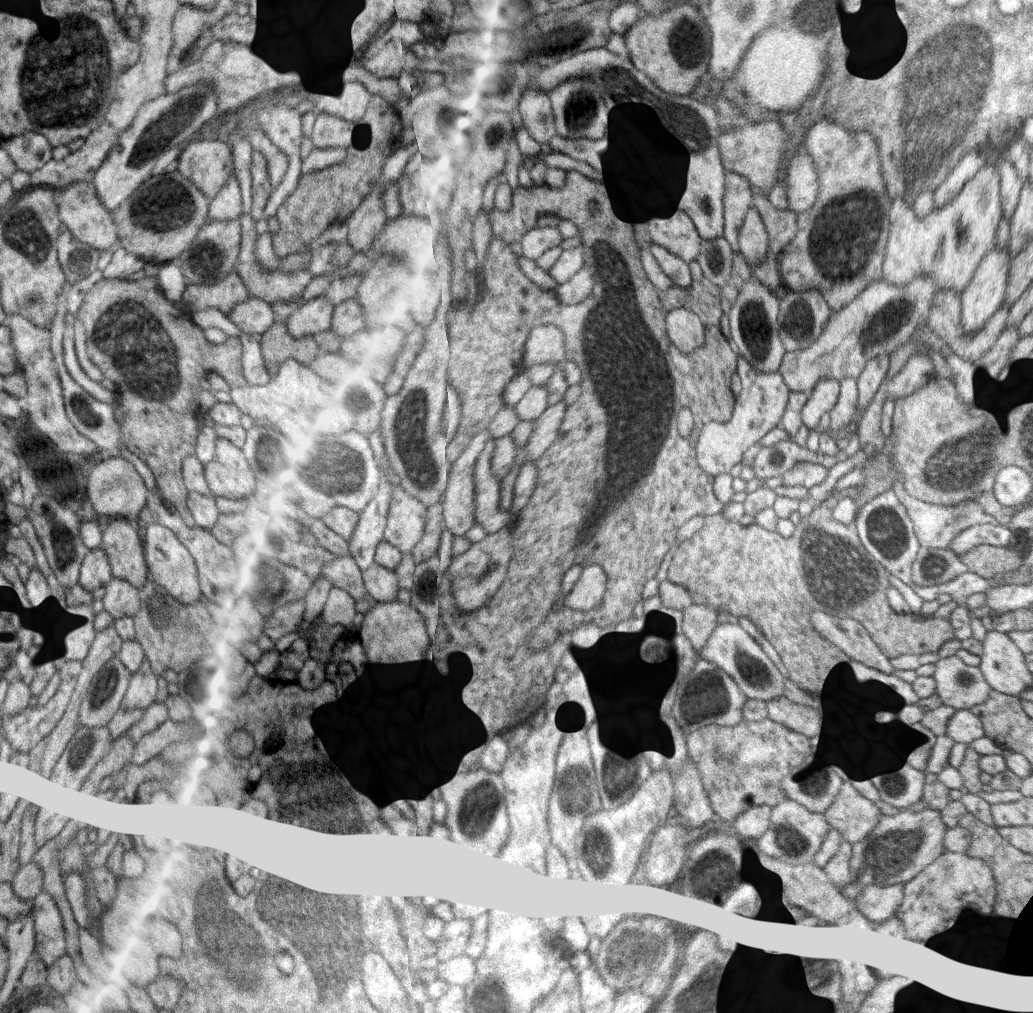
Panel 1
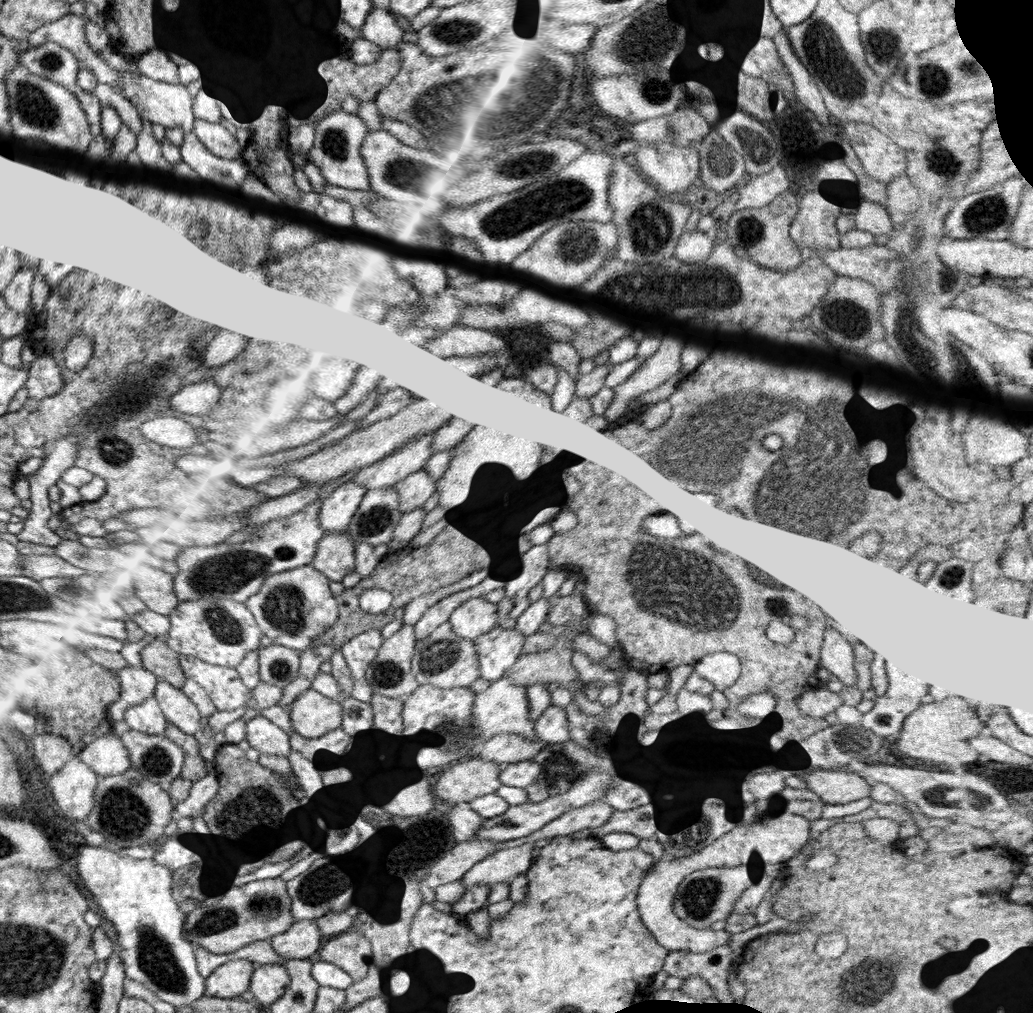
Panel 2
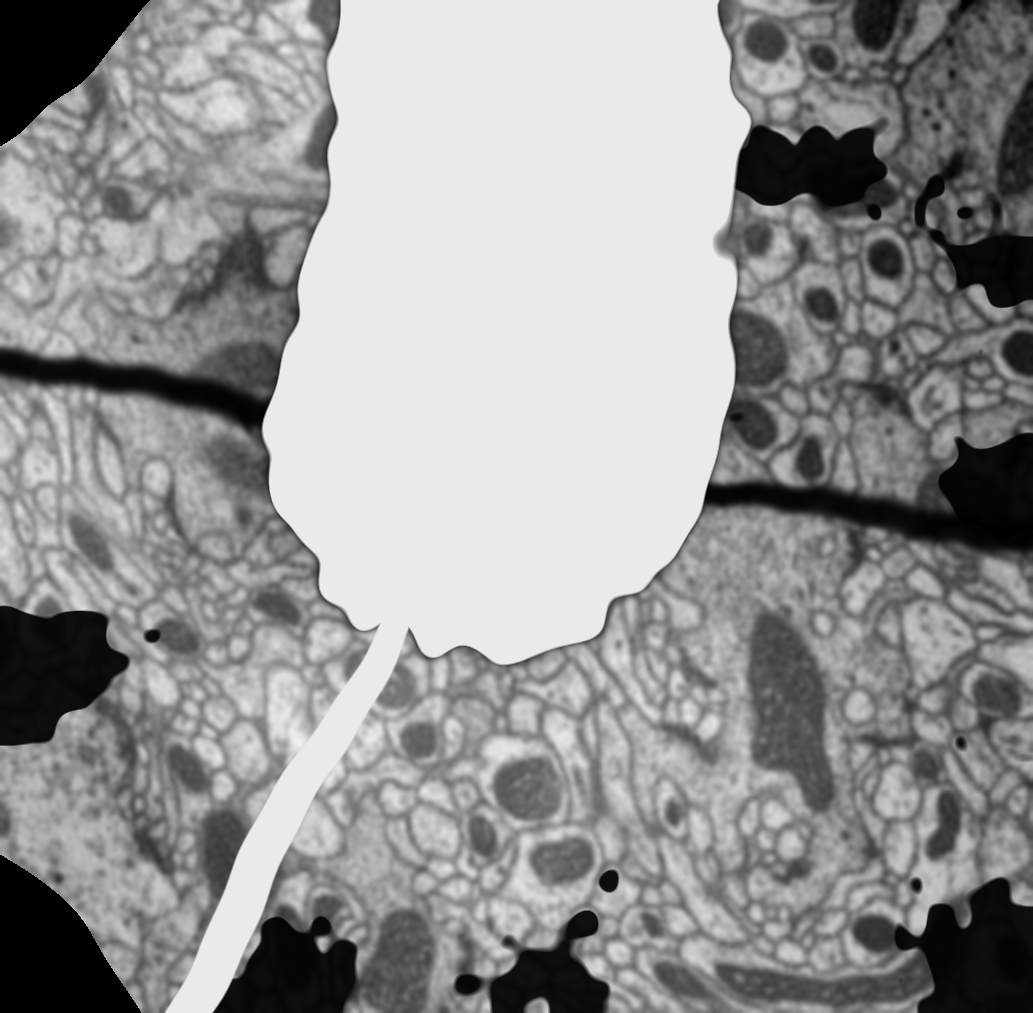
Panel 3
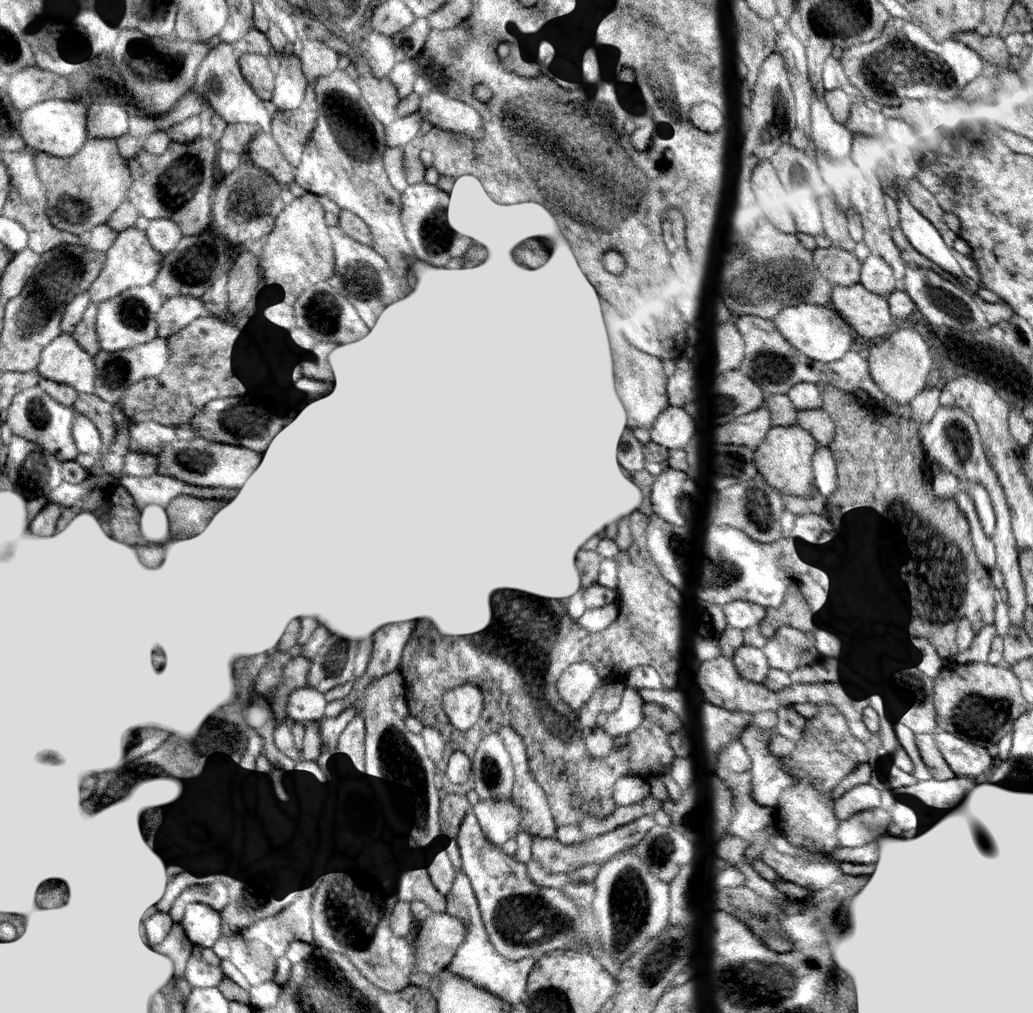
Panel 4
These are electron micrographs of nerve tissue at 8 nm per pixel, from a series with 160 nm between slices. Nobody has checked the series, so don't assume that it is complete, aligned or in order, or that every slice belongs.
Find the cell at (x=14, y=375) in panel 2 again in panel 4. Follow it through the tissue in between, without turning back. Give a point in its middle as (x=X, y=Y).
(x=500, y=820)

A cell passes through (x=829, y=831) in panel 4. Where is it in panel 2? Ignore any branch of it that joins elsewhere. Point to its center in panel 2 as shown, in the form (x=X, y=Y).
(x=65, y=685)

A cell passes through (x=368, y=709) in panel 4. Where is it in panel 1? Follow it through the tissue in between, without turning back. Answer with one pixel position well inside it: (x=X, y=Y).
(x=754, y=331)

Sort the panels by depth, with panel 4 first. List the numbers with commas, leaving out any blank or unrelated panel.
4, 1, 3, 2

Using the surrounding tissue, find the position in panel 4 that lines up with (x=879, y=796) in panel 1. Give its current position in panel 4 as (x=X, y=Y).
(x=47, y=386)

